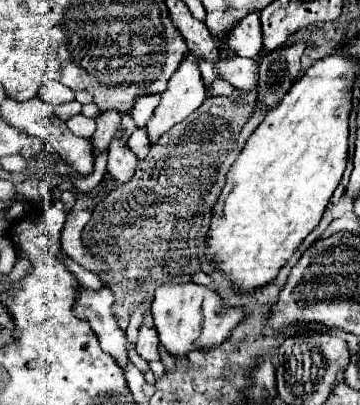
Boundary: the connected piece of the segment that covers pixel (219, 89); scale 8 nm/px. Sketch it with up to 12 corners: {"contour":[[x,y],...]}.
{"contour":[[222,79],[207,85],[214,96],[238,97],[239,89]]}

